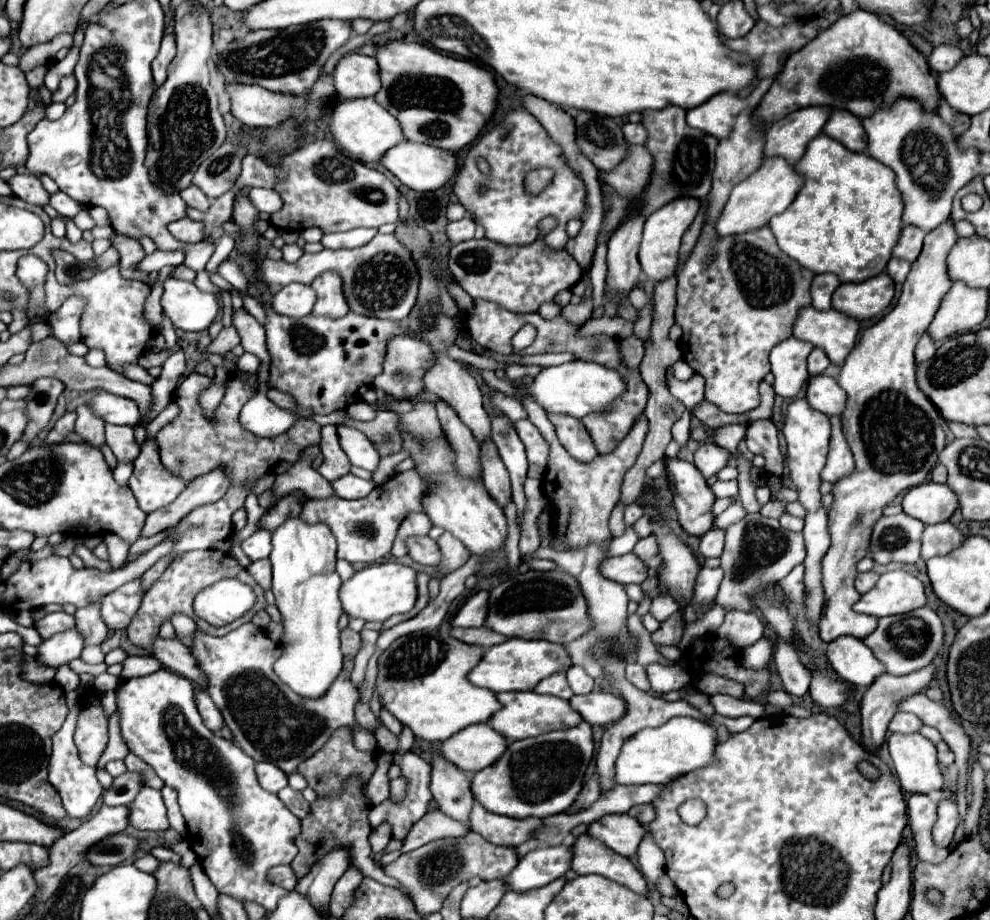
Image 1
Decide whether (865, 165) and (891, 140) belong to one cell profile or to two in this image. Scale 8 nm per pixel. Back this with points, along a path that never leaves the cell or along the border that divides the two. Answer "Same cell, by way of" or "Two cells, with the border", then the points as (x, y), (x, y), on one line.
Two cells, with the border (866, 151), (875, 160), (878, 160), (878, 163), (884, 164), (887, 168), (890, 168), (890, 171), (894, 172), (894, 183), (900, 192), (903, 205)

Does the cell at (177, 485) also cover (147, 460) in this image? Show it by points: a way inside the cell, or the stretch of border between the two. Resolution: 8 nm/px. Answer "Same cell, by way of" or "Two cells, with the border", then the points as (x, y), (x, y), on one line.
Same cell, by way of (157, 481)

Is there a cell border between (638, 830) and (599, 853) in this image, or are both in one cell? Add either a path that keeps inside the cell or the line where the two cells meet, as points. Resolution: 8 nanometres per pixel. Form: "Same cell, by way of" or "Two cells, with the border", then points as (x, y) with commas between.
Two cells, with the border (587, 833), (589, 833), (589, 836), (597, 838), (597, 840), (606, 844), (613, 852), (631, 859)

